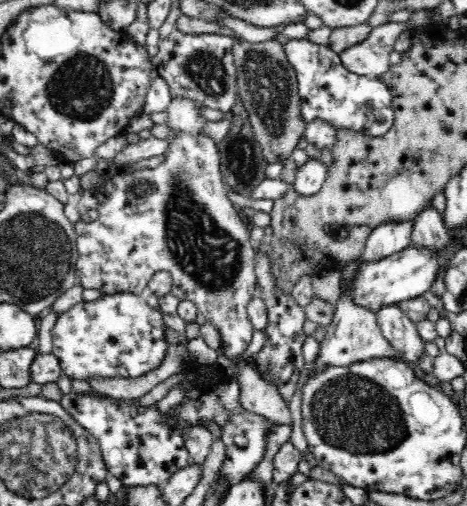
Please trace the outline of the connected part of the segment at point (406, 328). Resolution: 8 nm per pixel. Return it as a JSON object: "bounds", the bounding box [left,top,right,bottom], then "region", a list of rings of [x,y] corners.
{"bounds":[376,305,424,363],"region":[[[385,305],[376,313],[384,338],[395,351],[399,351],[404,361],[419,363],[423,355],[424,341],[416,328],[416,323],[395,305]]]}

